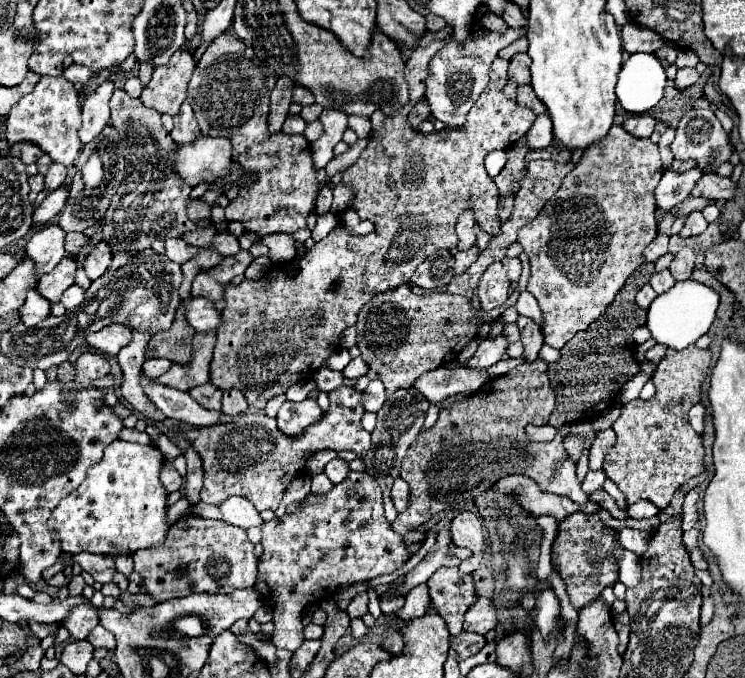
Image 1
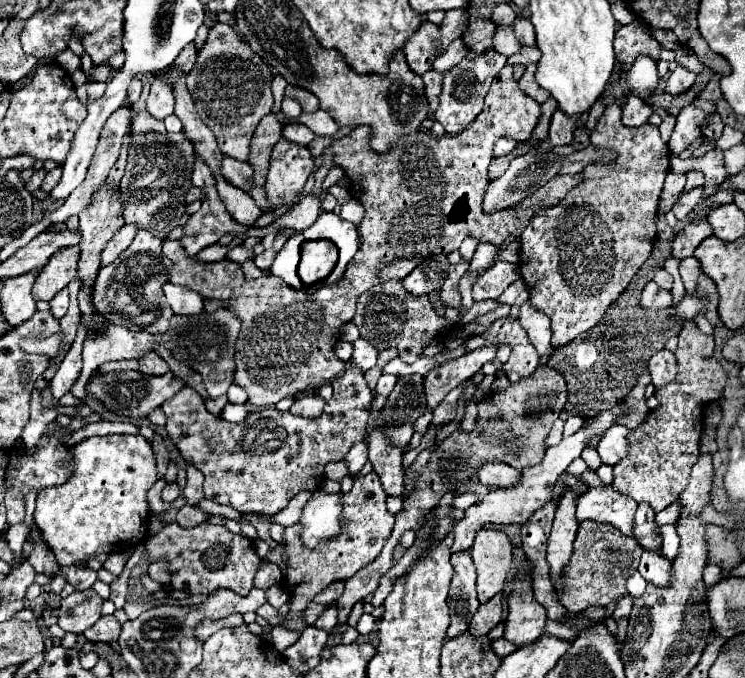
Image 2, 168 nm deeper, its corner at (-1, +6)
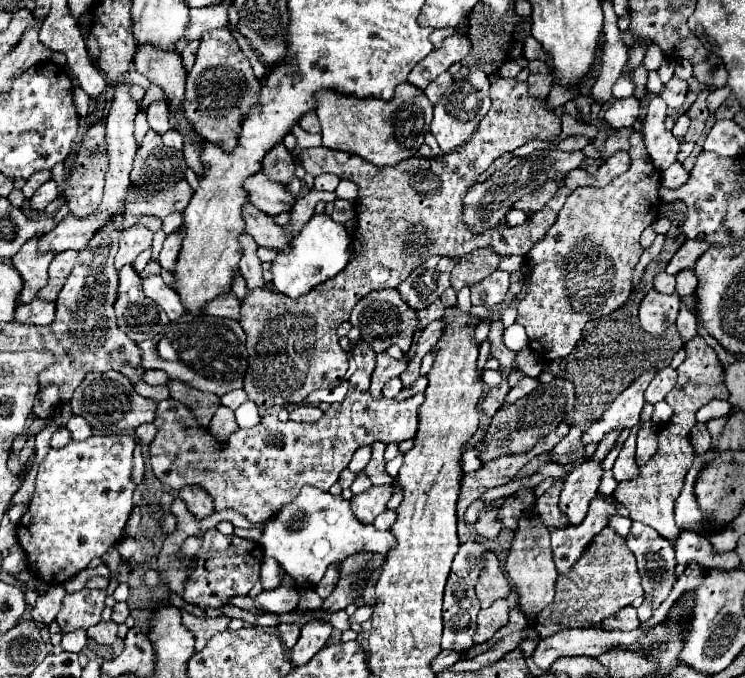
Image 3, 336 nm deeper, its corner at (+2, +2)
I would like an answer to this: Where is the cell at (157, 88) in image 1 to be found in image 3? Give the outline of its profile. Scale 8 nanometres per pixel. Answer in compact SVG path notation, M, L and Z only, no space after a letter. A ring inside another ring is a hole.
M154 101L148 111L148 123L150 127L158 133L158 135L164 135L168 129L170 129L170 123L168 123L168 107L164 101Z

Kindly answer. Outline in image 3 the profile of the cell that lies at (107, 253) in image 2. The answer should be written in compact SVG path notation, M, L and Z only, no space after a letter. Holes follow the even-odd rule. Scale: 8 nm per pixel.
M132 225L130 229L120 233L120 249L116 253L116 267L124 267L132 263L142 251L152 247L152 231L144 225Z

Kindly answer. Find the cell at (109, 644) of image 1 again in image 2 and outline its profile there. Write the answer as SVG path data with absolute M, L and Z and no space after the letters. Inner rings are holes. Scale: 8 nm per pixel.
M105 615L105 617L99 619L99 623L89 627L83 635L85 635L85 639L95 641L95 643L99 643L99 641L113 643L113 641L119 639L119 631L121 631L119 621L113 615Z

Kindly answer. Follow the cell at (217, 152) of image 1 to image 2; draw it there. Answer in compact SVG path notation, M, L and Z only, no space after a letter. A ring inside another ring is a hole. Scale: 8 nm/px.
M225 155L223 161L221 161L221 175L231 185L235 185L235 187L239 187L243 191L251 189L251 173L253 171L251 171L249 163L245 163L245 161L237 161L237 159L229 157L229 155Z

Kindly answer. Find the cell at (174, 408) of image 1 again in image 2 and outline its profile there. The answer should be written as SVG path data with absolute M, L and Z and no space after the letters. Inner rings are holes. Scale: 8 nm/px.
M227 403L219 417L225 419L225 421L231 421L231 423L241 423L247 417L247 409L245 409L245 405L231 405L231 403Z

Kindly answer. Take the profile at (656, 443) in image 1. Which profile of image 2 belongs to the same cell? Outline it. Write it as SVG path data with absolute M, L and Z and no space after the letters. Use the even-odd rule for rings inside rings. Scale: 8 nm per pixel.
M697 325L681 329L675 359L679 373L671 383L655 391L659 407L649 411L647 419L629 431L629 453L613 467L613 487L625 491L637 503L649 503L655 513L671 505L685 489L691 467L699 459L703 407L723 395L727 381L723 367L713 357L713 337L703 335Z

